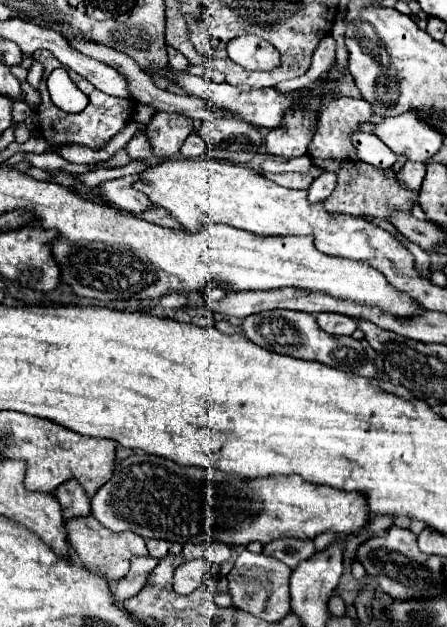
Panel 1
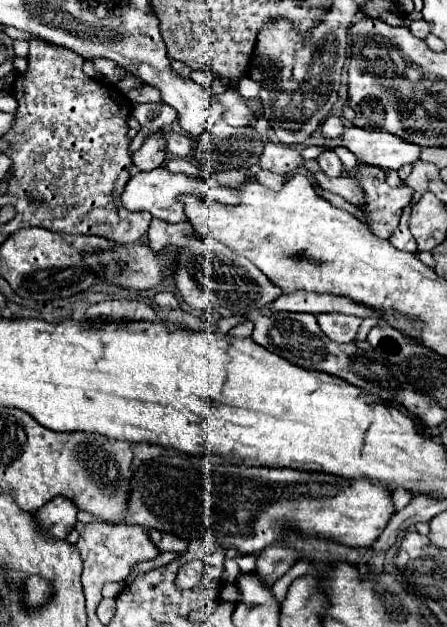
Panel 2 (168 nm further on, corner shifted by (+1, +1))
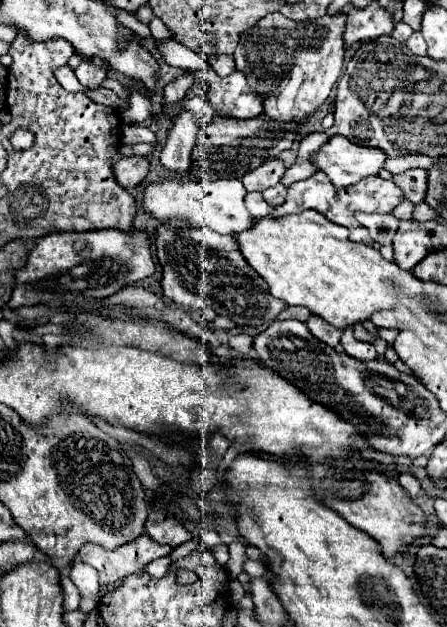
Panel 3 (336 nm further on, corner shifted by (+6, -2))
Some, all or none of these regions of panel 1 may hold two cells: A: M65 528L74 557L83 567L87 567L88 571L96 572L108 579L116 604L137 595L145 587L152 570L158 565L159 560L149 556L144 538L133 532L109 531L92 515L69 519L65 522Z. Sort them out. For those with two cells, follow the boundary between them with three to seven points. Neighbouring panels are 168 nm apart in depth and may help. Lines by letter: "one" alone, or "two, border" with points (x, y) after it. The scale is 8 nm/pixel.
A: two, border (148, 556), (135, 555), (130, 560), (127, 573), (112, 585)

